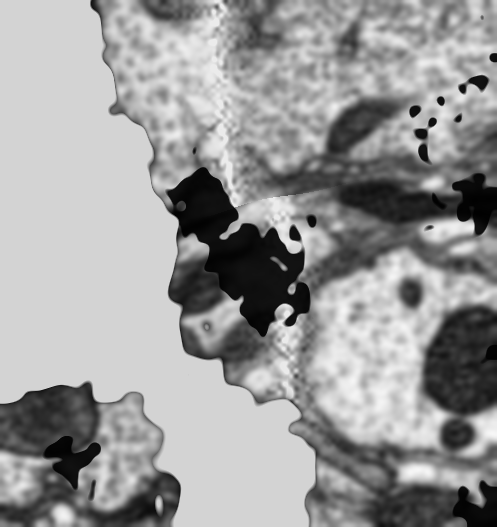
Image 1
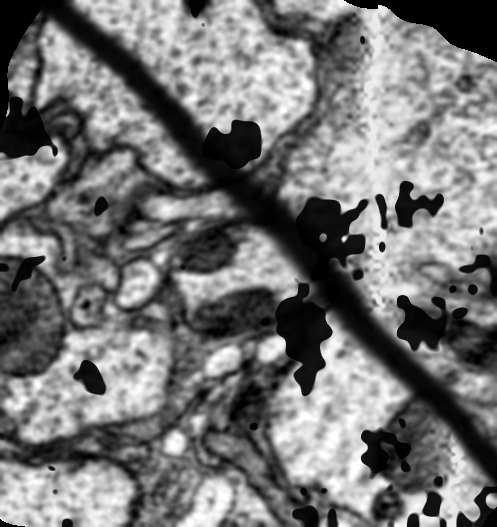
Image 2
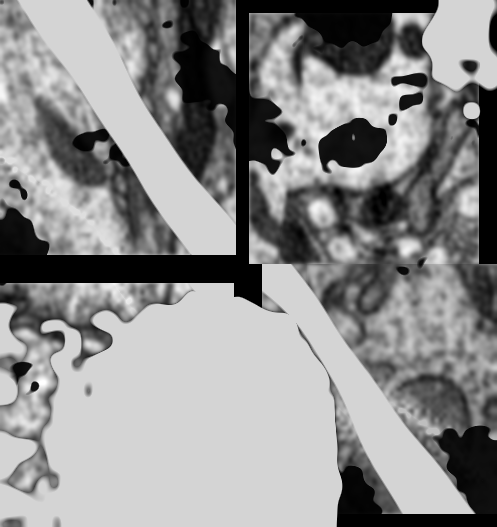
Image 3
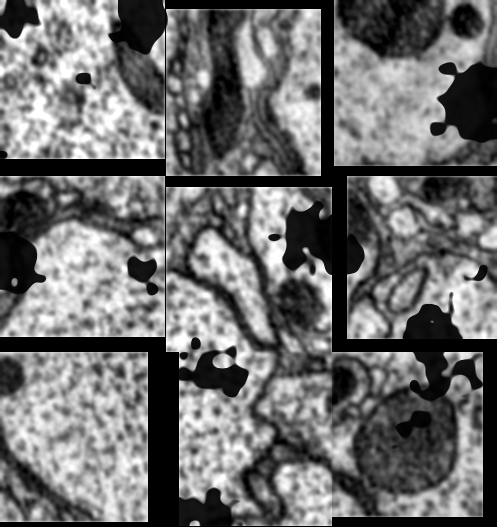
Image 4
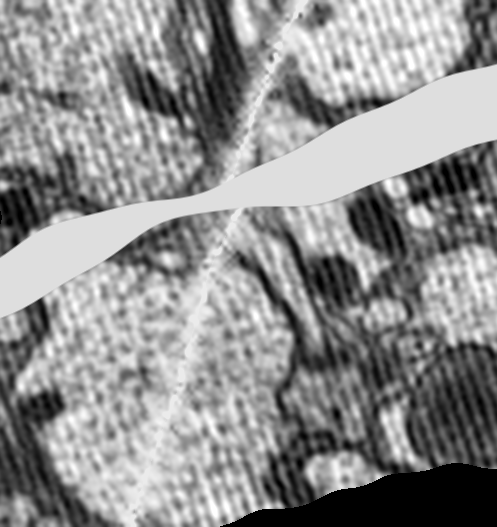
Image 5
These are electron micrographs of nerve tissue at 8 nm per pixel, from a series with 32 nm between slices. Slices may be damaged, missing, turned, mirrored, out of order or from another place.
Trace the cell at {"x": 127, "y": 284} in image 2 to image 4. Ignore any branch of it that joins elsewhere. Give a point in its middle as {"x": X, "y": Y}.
{"x": 366, "y": 326}

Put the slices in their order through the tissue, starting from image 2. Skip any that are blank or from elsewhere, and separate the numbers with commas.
2, 5, 1, 3, 4

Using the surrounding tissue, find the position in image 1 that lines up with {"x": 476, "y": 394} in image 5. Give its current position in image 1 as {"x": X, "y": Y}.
{"x": 49, "y": 421}

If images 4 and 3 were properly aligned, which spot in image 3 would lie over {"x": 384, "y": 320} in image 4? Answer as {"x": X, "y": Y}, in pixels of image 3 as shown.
{"x": 355, "y": 319}

